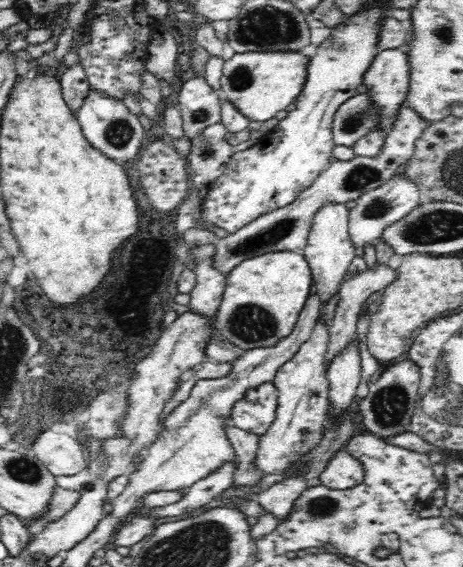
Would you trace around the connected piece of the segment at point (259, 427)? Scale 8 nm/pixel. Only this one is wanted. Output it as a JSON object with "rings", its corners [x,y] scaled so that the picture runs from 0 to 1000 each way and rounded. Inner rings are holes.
{"rings":[[[590,672],[536,686],[523,704],[501,714],[497,744],[514,757],[564,769],[596,735],[600,698]]]}

